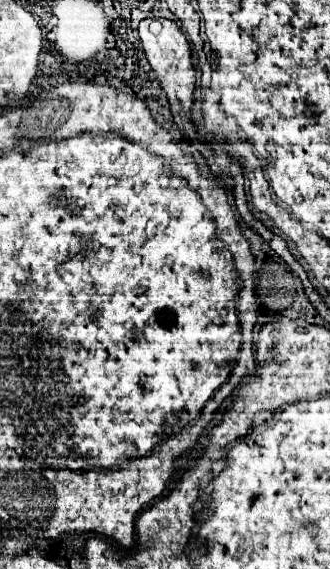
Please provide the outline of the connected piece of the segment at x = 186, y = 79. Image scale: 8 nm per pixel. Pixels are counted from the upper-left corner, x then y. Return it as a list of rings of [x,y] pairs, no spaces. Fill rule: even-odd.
[[[145,19],[139,23],[139,39],[143,51],[149,59],[149,65],[157,73],[157,79],[167,93],[169,101],[187,101],[187,107],[193,105],[193,91],[195,91],[195,69],[191,61],[191,49],[181,33],[181,29],[169,19]]]

